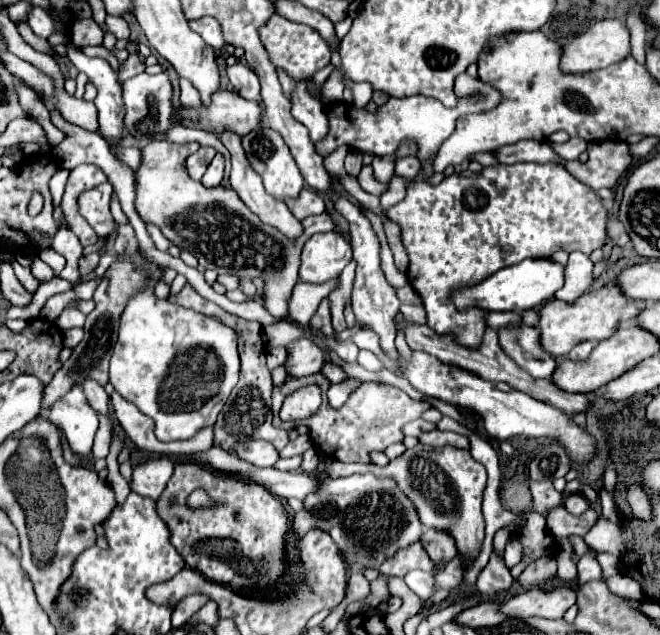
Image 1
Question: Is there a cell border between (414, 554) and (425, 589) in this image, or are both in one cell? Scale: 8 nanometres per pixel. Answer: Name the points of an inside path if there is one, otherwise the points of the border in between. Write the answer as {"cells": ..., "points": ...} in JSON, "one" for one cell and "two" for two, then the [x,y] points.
{"cells":"two","points":[[403,577],[406,576],[406,574],[409,574],[411,571],[414,571],[415,569],[420,569],[423,572],[435,574]]}

